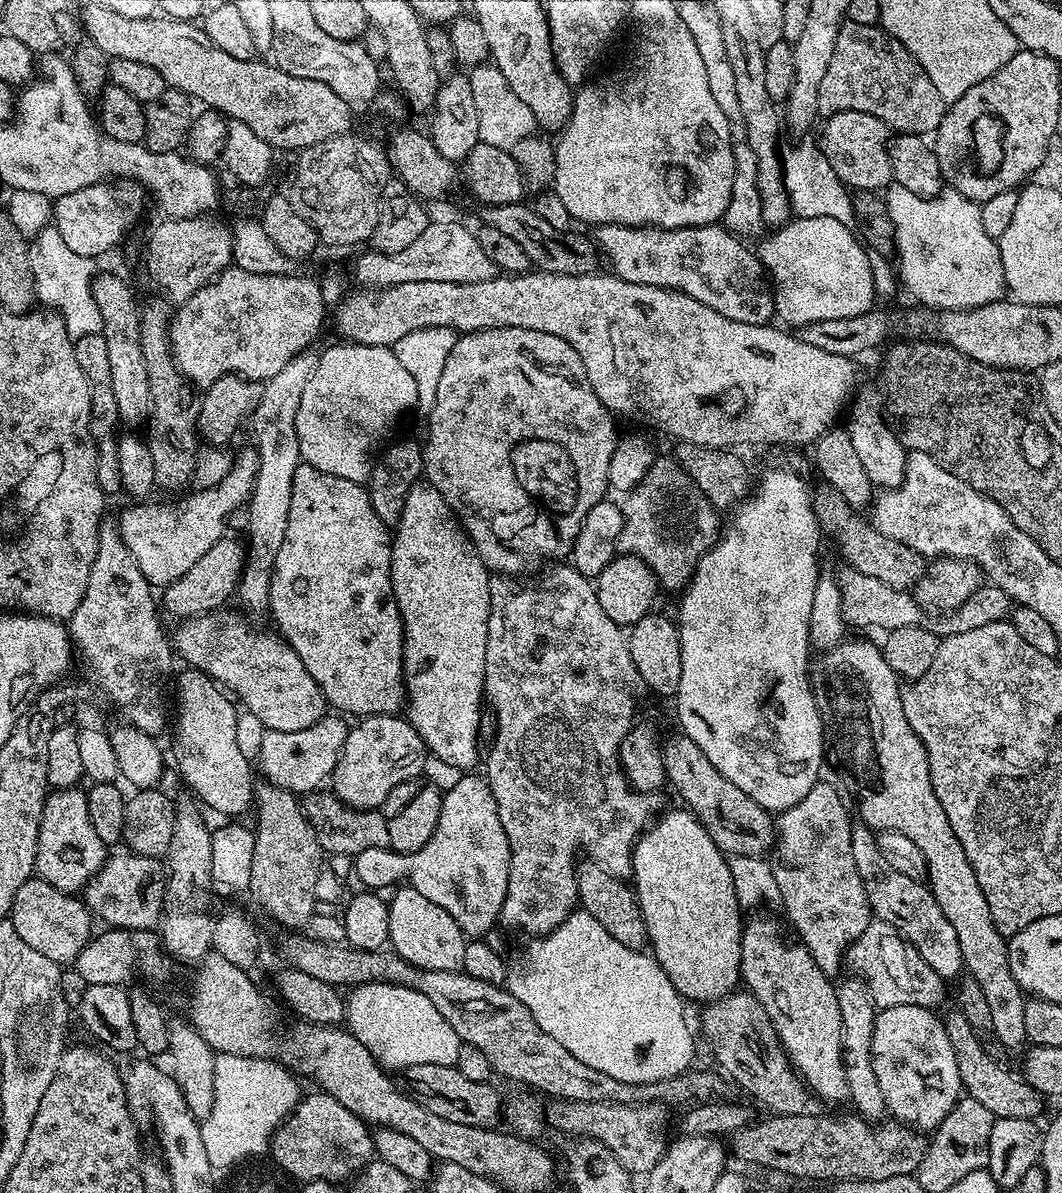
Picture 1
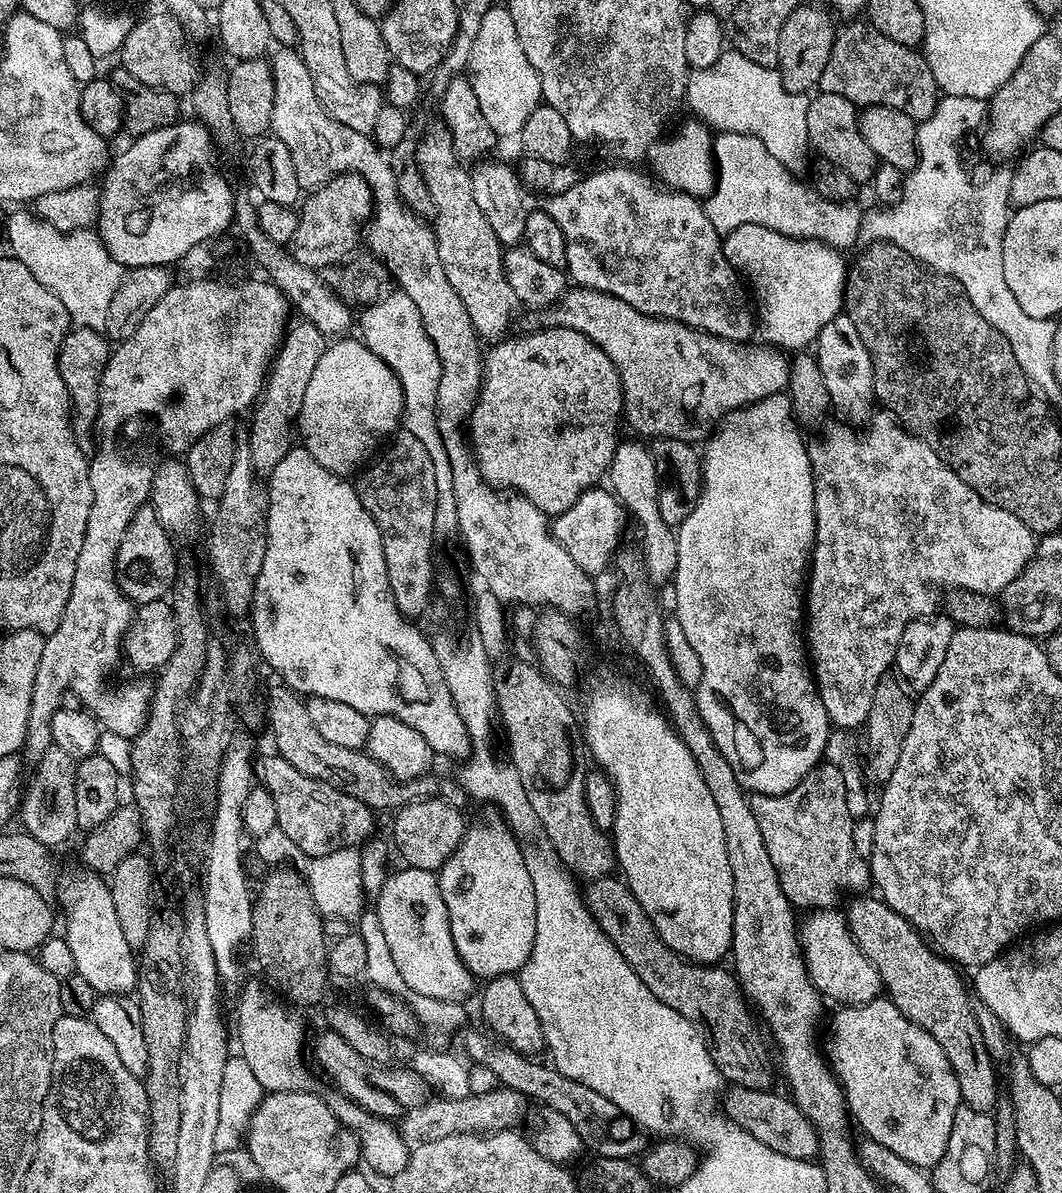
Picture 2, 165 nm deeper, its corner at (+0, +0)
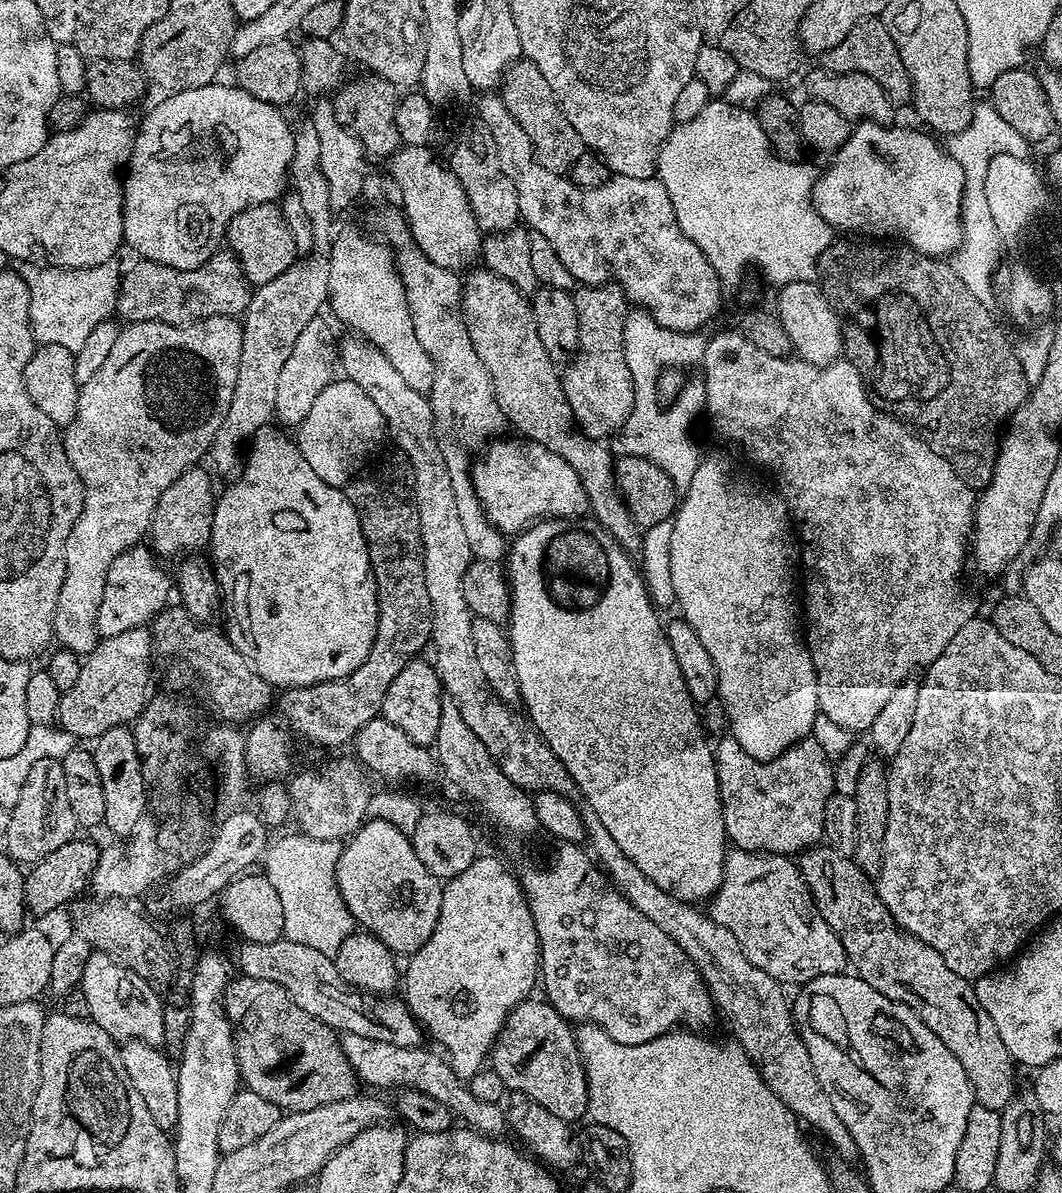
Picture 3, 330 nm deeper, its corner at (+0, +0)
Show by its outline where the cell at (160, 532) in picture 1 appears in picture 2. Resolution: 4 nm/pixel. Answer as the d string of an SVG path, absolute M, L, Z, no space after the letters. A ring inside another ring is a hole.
M300 318L297 321L296 325L293 323L285 331L270 365L262 395L251 413L252 429L248 432L246 443L252 465L260 478L268 477L274 466L278 466L278 462L282 462L282 458L286 458L286 454L294 447L294 433L298 428L302 398L306 398L306 385L310 383L310 374L314 374L314 366L318 366L318 358L322 358L326 347L326 333L308 320Z

